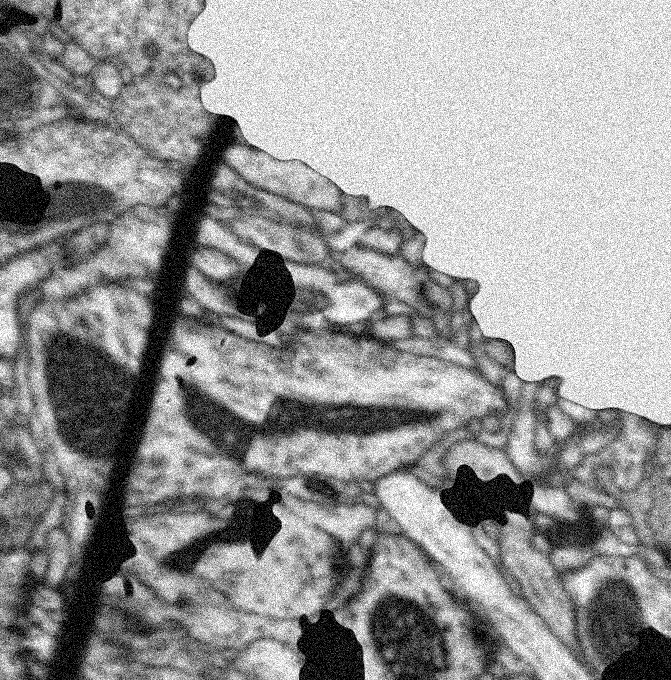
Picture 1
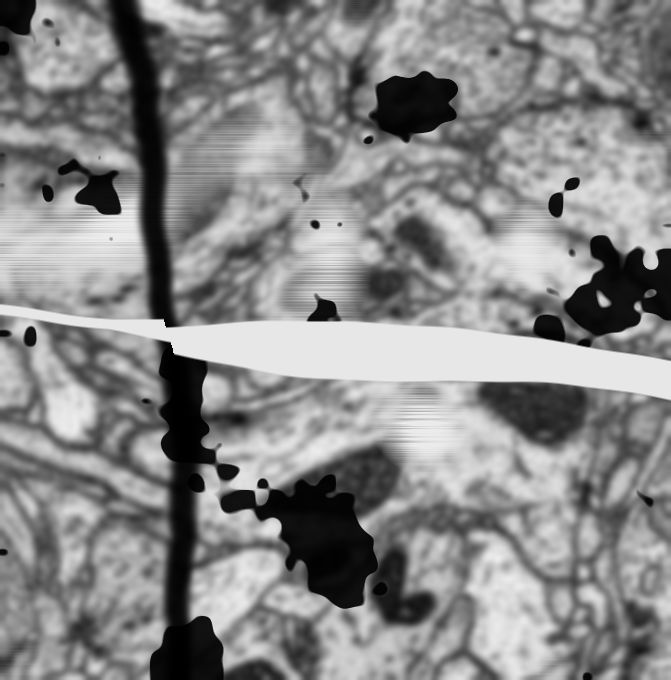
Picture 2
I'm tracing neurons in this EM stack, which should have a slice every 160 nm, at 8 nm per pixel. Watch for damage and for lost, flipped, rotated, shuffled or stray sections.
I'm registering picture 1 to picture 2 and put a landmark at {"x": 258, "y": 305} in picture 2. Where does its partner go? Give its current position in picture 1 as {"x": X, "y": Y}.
{"x": 409, "y": 291}

